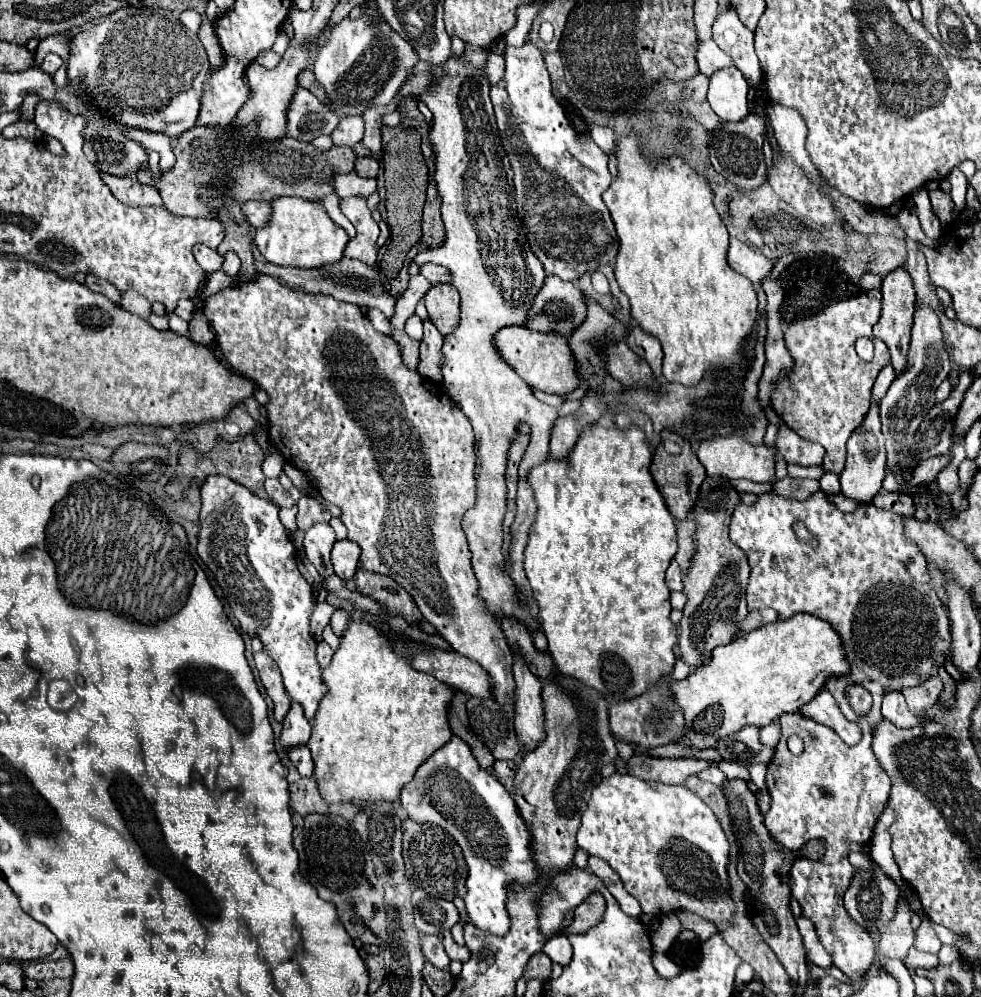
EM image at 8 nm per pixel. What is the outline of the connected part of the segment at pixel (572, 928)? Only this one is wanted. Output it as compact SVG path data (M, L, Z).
M592 893L584 903L574 909L574 923L566 927L566 935L582 935L590 927L598 925L604 915L604 899L600 893Z

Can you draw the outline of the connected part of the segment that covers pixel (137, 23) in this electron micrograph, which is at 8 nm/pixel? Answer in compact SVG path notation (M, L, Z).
M160 7L148 9L118 9L112 15L92 23L74 35L68 57L68 81L80 83L86 103L102 111L106 119L118 119L126 127L142 127L142 131L162 131L168 137L178 137L198 119L202 107L204 81L210 73L208 55L198 35L180 23L178 11L166 11Z

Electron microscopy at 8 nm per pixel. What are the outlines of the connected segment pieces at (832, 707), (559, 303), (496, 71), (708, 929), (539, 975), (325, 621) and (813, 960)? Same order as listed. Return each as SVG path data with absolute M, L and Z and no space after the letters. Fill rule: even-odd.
M822 689L822 693L814 697L814 701L804 705L800 713L822 725L828 725L834 731L838 731L838 719L842 719L842 711L838 709L836 699L826 689Z
M548 275L544 287L534 299L534 315L526 327L572 335L572 331L586 319L586 311L588 307L584 293L574 283L562 281L556 275Z
M490 53L486 67L484 67L484 75L488 79L488 83L498 83L498 79L502 79L502 71L504 71L504 57L498 53Z
M678 911L676 915L678 915L678 919L682 921L682 927L694 931L702 941L706 941L708 937L712 937L712 935L718 933L716 925L710 923L710 921L704 919L704 917L700 917L700 915L694 915L694 913L690 913L690 911Z
M534 953L526 965L526 971L524 971L524 977L526 981L530 979L538 979L538 981L546 981L550 979L550 969L552 969L552 961L548 959L548 955L544 953Z
M326 601L316 603L314 612L310 616L310 633L317 642L322 641L322 632L329 624L334 611L334 607Z
M804 917L796 919L796 923L798 923L800 935L802 935L802 939L804 939L804 949L806 949L808 963L810 963L810 965L818 965L818 967L822 967L822 969L828 969L828 967L832 965L832 959L830 959L830 955L826 953L826 949L820 947L820 941L818 941L818 937L816 937L816 933L814 933L812 923L808 923L808 919L804 919Z

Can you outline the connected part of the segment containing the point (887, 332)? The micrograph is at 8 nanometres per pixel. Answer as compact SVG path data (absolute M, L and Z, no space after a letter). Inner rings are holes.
M896 269L896 271L888 273L882 279L880 291L882 291L882 317L874 325L874 337L882 339L888 345L890 355L892 355L892 365L894 365L896 373L900 373L906 367L906 353L908 353L908 345L910 345L910 329L912 329L916 293L914 293L910 275L904 269Z

